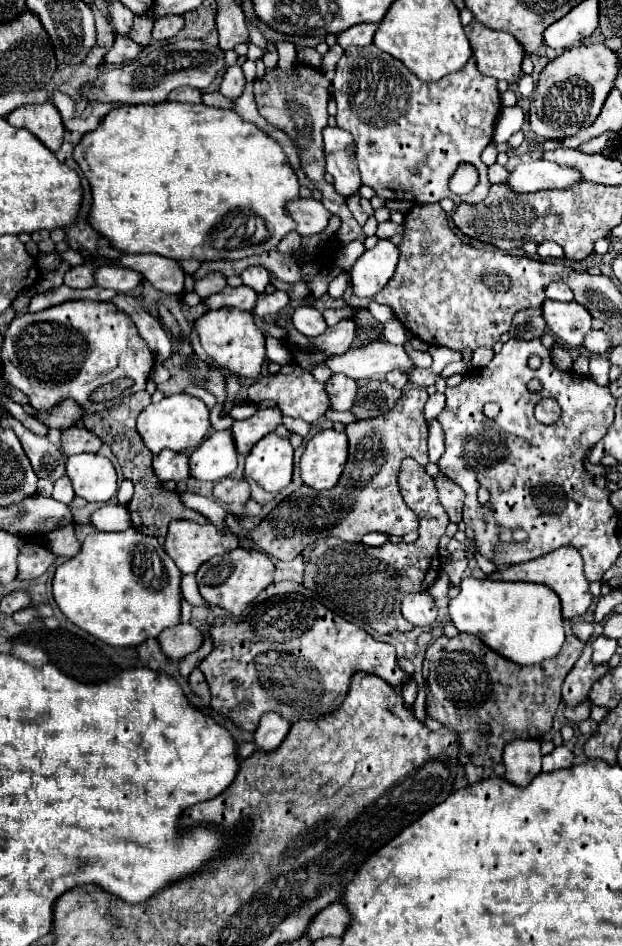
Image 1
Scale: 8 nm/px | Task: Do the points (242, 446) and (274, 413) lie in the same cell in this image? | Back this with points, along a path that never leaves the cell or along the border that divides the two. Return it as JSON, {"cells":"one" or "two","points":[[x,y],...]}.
{"cells":"one","points":[[245,437]]}

